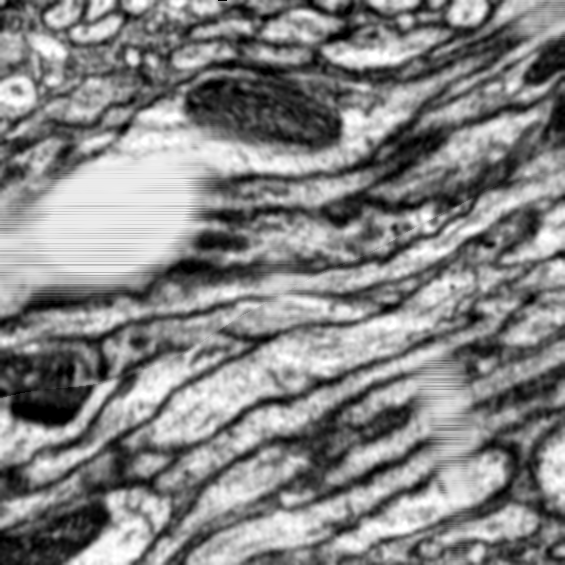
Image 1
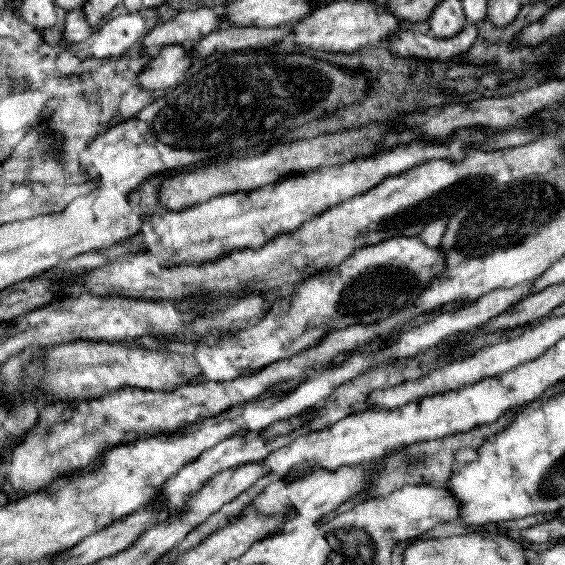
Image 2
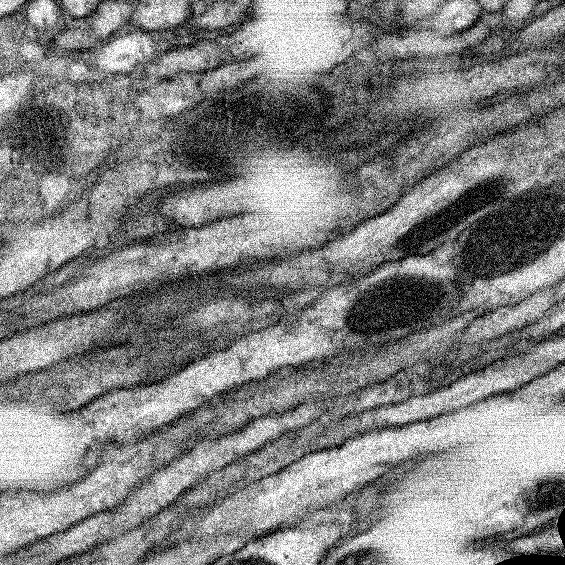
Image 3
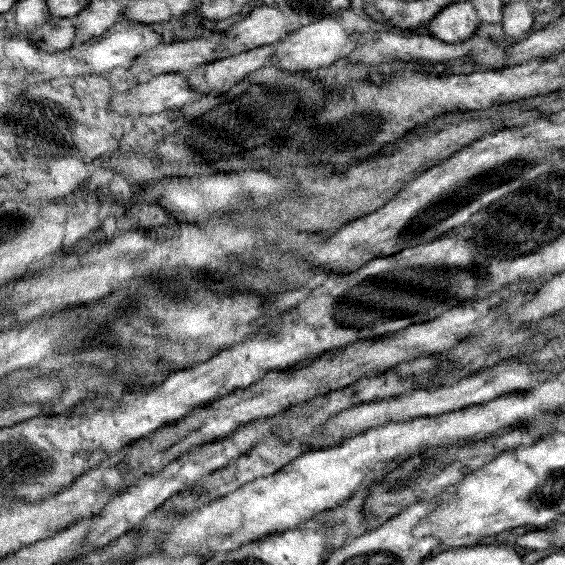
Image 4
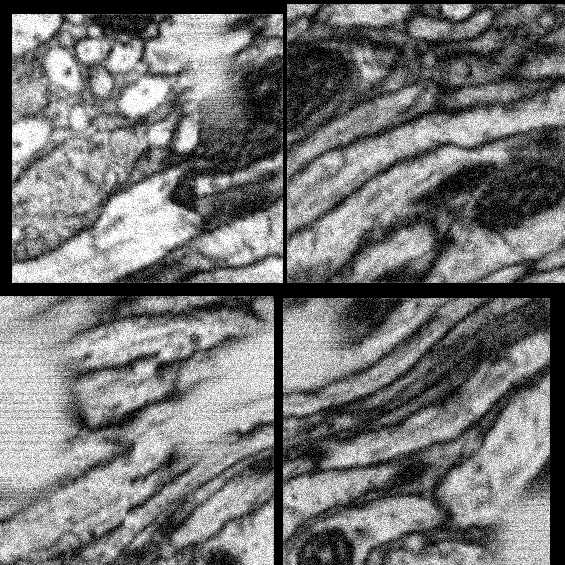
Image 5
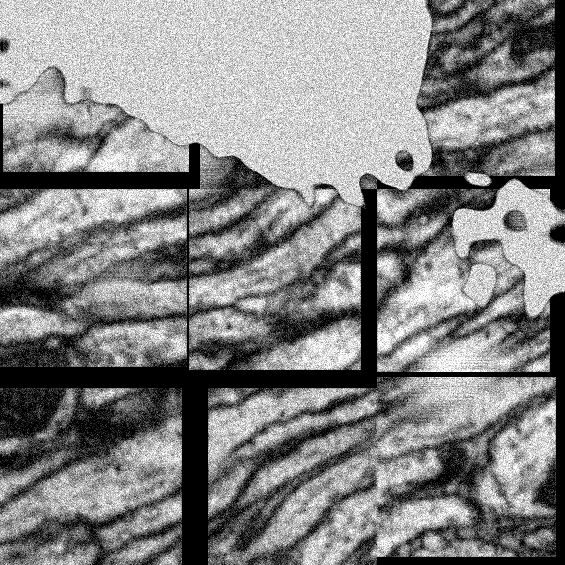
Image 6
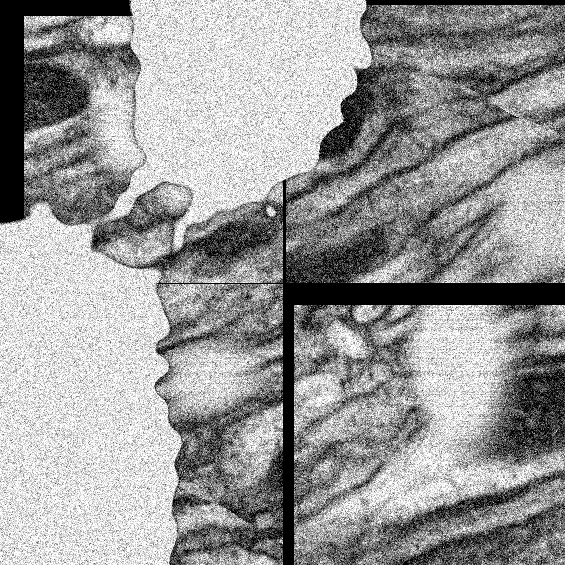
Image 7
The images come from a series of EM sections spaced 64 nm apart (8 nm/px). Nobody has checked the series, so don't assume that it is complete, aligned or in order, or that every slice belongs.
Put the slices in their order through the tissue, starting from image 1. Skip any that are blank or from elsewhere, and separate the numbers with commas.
1, 7, 6, 5, 2, 3, 4

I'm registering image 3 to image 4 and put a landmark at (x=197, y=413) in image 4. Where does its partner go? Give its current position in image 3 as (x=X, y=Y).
(x=214, y=403)

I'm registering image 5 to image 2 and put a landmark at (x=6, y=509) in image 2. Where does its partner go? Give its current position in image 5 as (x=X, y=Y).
(x=0, y=523)

